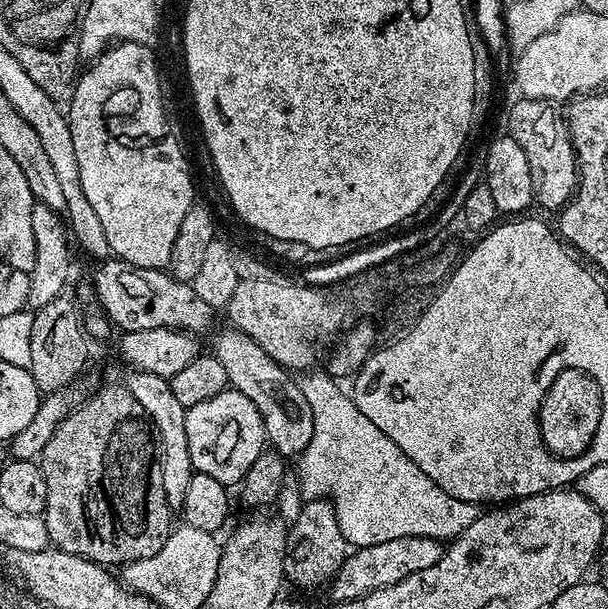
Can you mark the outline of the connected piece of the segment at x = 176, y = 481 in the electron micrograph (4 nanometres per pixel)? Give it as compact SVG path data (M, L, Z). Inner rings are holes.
M132 371L131 377L125 380L125 387L145 410L147 419L155 429L159 445L159 461L161 462L161 483L165 485L165 498L172 510L182 509L185 502L185 490L189 486L189 478L196 474L193 458L189 458L189 434L185 434L185 418L187 408L173 394L173 386L166 376L145 374Z

